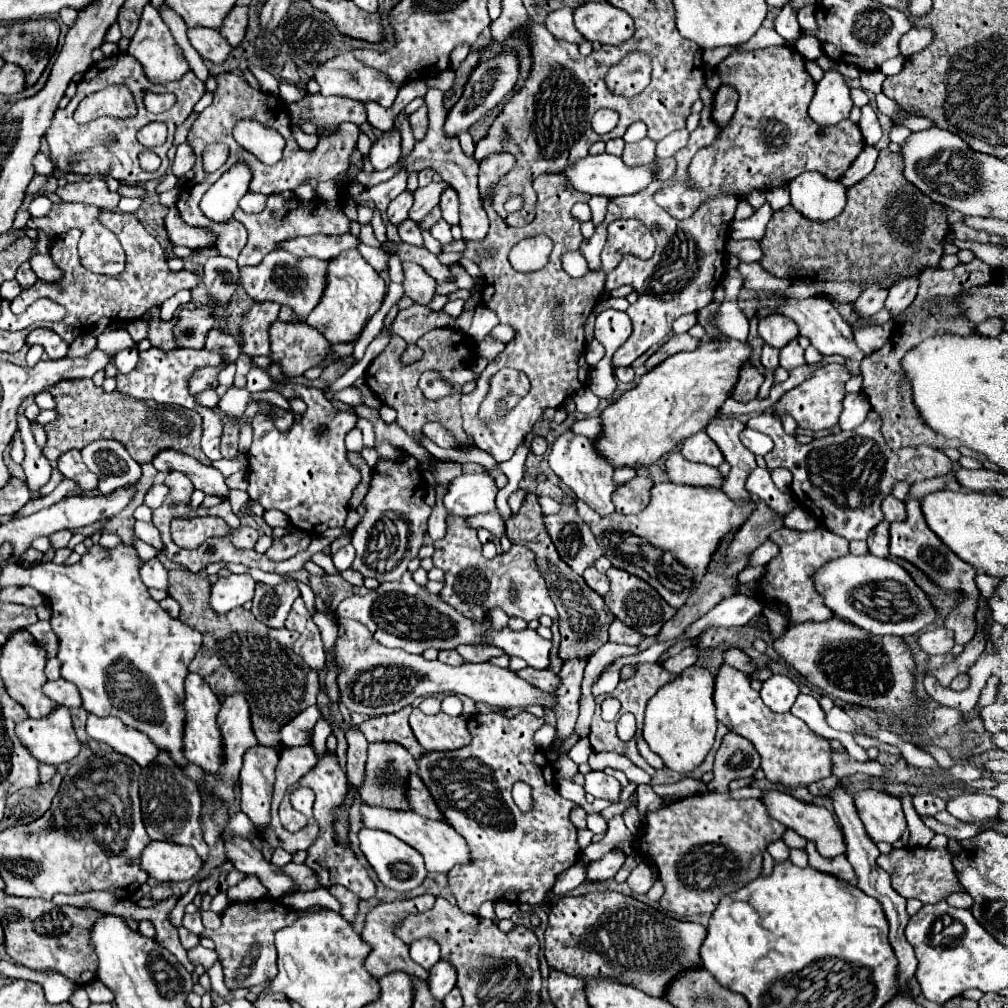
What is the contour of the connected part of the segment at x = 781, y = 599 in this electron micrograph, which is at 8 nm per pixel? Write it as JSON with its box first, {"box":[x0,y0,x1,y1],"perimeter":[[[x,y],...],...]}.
{"box":[758,528,848,624],"perimeter":[[[782,528],[782,530],[776,530],[770,536],[770,540],[774,544],[778,544],[780,552],[774,560],[770,560],[770,564],[766,566],[766,574],[758,582],[760,584],[758,600],[762,604],[786,604],[790,608],[792,624],[808,622],[808,620],[820,622],[820,620],[832,618],[832,612],[824,606],[820,594],[816,594],[816,590],[814,590],[812,574],[828,560],[848,554],[848,540],[840,538],[838,534],[832,534],[826,528],[818,528],[818,530],[810,530],[810,532]]]}

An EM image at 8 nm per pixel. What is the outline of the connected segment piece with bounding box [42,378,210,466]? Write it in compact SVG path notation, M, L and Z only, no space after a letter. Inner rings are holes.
M90 378L88 380L64 380L56 386L48 388L48 392L56 400L56 412L58 418L44 426L46 430L46 446L42 448L42 454L56 462L64 452L68 450L82 450L94 440L110 438L118 440L130 456L140 462L152 462L152 458L160 450L178 450L180 454L188 454L202 462L204 466L210 464L210 460L200 450L200 430L202 430L202 418L194 410L186 410L182 406L172 404L158 404L158 402L144 402L138 398L128 398L120 392L104 392L104 388L96 386ZM168 418L168 424L162 420Z

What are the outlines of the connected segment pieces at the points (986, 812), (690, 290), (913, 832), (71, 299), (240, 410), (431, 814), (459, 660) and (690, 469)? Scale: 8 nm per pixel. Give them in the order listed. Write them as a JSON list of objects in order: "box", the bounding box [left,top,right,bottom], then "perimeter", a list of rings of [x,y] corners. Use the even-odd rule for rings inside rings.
[{"box":[946,792,1002,822],"perimeter":[[[972,792],[952,798],[946,810],[960,822],[980,822],[980,820],[998,818],[1002,810],[1002,802],[994,796]]]},{"box":[582,180,738,366],"perimeter":[[[655,180],[650,186],[646,186],[644,190],[636,192],[632,196],[612,198],[608,204],[606,220],[600,226],[596,226],[592,240],[582,244],[582,252],[588,260],[590,270],[600,270],[602,268],[600,252],[606,242],[606,236],[608,236],[606,226],[610,222],[620,220],[620,218],[638,218],[656,234],[656,242],[658,242],[656,260],[642,262],[636,258],[626,258],[624,262],[620,262],[614,270],[610,270],[606,274],[606,288],[618,288],[618,286],[628,284],[638,292],[636,304],[626,310],[628,314],[632,310],[636,310],[632,314],[636,314],[634,318],[638,318],[638,322],[636,322],[638,326],[634,326],[632,336],[626,340],[626,344],[622,344],[614,352],[612,362],[616,366],[630,366],[652,344],[658,344],[664,338],[668,338],[672,332],[672,322],[678,316],[682,316],[686,312],[696,312],[696,310],[702,310],[704,306],[708,306],[712,302],[714,286],[720,284],[720,278],[726,272],[724,244],[728,240],[728,232],[730,232],[730,224],[732,224],[738,200],[732,194],[722,194],[722,198],[718,196],[718,198],[702,204],[692,218],[676,220],[668,212],[664,212],[660,206],[656,206],[656,202],[652,198],[654,192],[658,192],[664,186],[666,186],[666,182]],[[670,240],[672,240],[672,248],[670,248]],[[650,278],[652,278],[652,290],[650,290]]]},{"box":[900,794,936,847],"perimeter":[[[900,794],[900,800],[902,808],[904,808],[907,828],[910,830],[908,847],[928,846],[936,833],[923,823],[914,809],[912,797],[909,794]]]},{"box":[12,210,200,342],"perimeter":[[[102,210],[100,222],[118,236],[118,240],[126,252],[124,274],[114,278],[114,276],[98,276],[98,274],[92,274],[90,270],[86,270],[80,264],[78,250],[76,250],[76,244],[80,240],[80,230],[76,230],[76,228],[68,230],[66,234],[60,234],[54,238],[54,244],[50,250],[50,256],[54,258],[56,266],[60,266],[64,270],[64,278],[58,282],[38,280],[30,290],[22,290],[22,294],[12,300],[14,314],[22,314],[38,298],[50,298],[66,308],[66,318],[60,324],[54,322],[54,330],[58,334],[62,334],[66,342],[72,342],[76,336],[90,330],[98,318],[108,316],[108,318],[118,318],[124,322],[136,320],[136,318],[142,318],[146,314],[146,310],[150,310],[152,306],[162,306],[162,302],[168,300],[170,296],[174,296],[176,292],[192,290],[200,284],[196,274],[192,274],[188,270],[172,272],[168,268],[164,250],[160,248],[156,238],[144,230],[144,226],[138,222],[138,218],[134,214]]]},{"box":[218,388,250,420],"perimeter":[[[228,388],[228,392],[220,398],[220,402],[218,402],[218,408],[222,410],[222,414],[224,416],[228,416],[228,418],[234,418],[234,420],[238,420],[238,418],[242,418],[242,414],[244,414],[244,406],[248,404],[248,398],[250,398],[250,392],[246,390],[246,388]]]},{"box":[408,774,444,820],"perimeter":[[[416,774],[408,780],[408,802],[416,814],[432,820],[444,820],[444,814],[440,814],[440,810],[436,810],[436,804],[432,802],[432,794],[428,794],[426,786]]]},{"box":[438,650,464,666],"perimeter":[[[444,650],[438,654],[438,660],[444,662],[444,664],[450,664],[450,666],[460,666],[464,664],[464,658],[456,652],[456,650]]]},{"box":[666,452,722,486],"perimeter":[[[672,452],[666,460],[666,472],[674,484],[690,484],[690,486],[722,486],[722,476],[716,468],[688,462],[680,456],[680,452]]]}]

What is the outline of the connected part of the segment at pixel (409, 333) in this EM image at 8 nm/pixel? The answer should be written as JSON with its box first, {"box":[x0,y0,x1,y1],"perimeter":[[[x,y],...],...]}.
{"box":[392,306,456,344],"perimeter":[[[410,306],[406,310],[400,310],[396,320],[392,322],[392,334],[402,336],[408,344],[416,344],[416,340],[426,334],[428,330],[434,330],[438,326],[456,326],[454,318],[446,312],[434,312],[428,306]]]}

